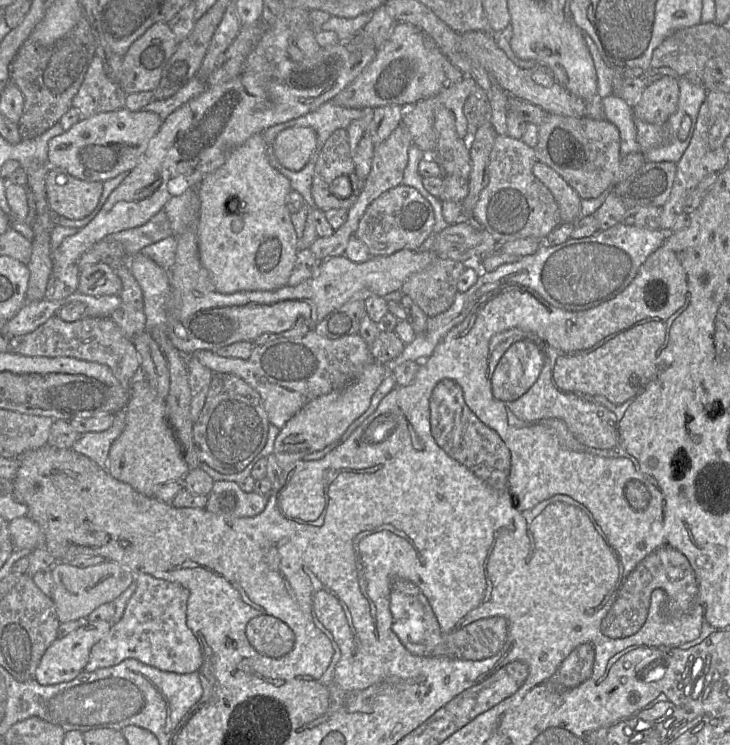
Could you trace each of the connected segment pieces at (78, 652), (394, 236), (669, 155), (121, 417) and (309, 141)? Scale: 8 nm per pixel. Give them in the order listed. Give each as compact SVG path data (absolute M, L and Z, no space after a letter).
M110 621L84 622L66 637L56 639L45 651L35 681L42 686L76 678L89 660L91 648L111 629Z
M401 184L367 207L354 236L366 245L371 256L386 256L402 249L417 250L431 234L434 223L430 203L415 188Z
M684 77L678 78L679 101L677 110L668 119L669 142L647 151L646 162L677 162L682 157L695 128L701 104L707 91L701 84L692 83Z
M119 410L114 413L110 428L102 432L88 432L80 435L73 444L72 450L88 457L100 468L107 469L110 447L123 432L125 425L125 410Z
M294 126L282 130L276 136L273 150L283 167L299 171L310 160L316 144L317 136L312 128Z

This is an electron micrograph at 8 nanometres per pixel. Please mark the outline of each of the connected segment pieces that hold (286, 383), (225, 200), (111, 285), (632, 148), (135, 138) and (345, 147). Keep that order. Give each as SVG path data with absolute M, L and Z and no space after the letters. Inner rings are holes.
M310 329L303 337L283 337L261 346L254 346L246 359L221 357L209 350L198 350L191 355L194 355L213 373L233 374L249 384L260 395L269 422L279 429L283 428L291 417L313 399L345 388L357 378L366 365L374 361L368 345L358 333L329 339L319 335L313 329Z
M262 133L254 134L232 150L224 164L206 175L196 187L199 201L195 224L198 257L217 292L272 291L287 285L298 250L298 239L285 202L291 189L289 179L271 166Z
M102 261L80 270L77 291L90 296L119 295L121 279Z
M616 95L602 99L604 118L614 124L620 133L620 154L625 157L630 153L640 152L637 131L634 122L634 110L625 100Z
M125 107L79 120L68 131L50 139L48 164L65 169L75 178L104 183L123 172L130 172L139 163L163 122L157 113L144 109L132 112Z
M345 128L335 130L320 150L314 167L311 195L315 206L324 211L331 209L348 210L358 197L336 195L332 189L334 179L349 176L354 172L350 154L348 132Z

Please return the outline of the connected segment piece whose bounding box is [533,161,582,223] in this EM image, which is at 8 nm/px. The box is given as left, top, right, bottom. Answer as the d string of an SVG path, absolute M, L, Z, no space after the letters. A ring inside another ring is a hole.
M536 162L533 174L552 193L559 208L561 223L575 223L581 217L582 199L578 193L545 163Z

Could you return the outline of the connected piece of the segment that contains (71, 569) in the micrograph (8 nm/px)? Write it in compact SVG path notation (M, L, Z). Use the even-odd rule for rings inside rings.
M111 561L87 568L56 562L52 567L52 578L52 600L60 623L85 620L96 608L113 603L135 581L135 575L130 570Z

